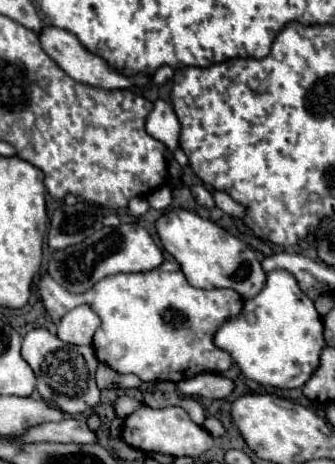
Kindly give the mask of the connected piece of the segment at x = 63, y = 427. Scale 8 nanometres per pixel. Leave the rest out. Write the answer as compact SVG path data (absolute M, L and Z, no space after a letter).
M74 417L62 419L58 423L40 423L28 427L20 437L22 443L40 443L40 441L56 441L56 443L96 443L96 433L88 429L84 421Z

